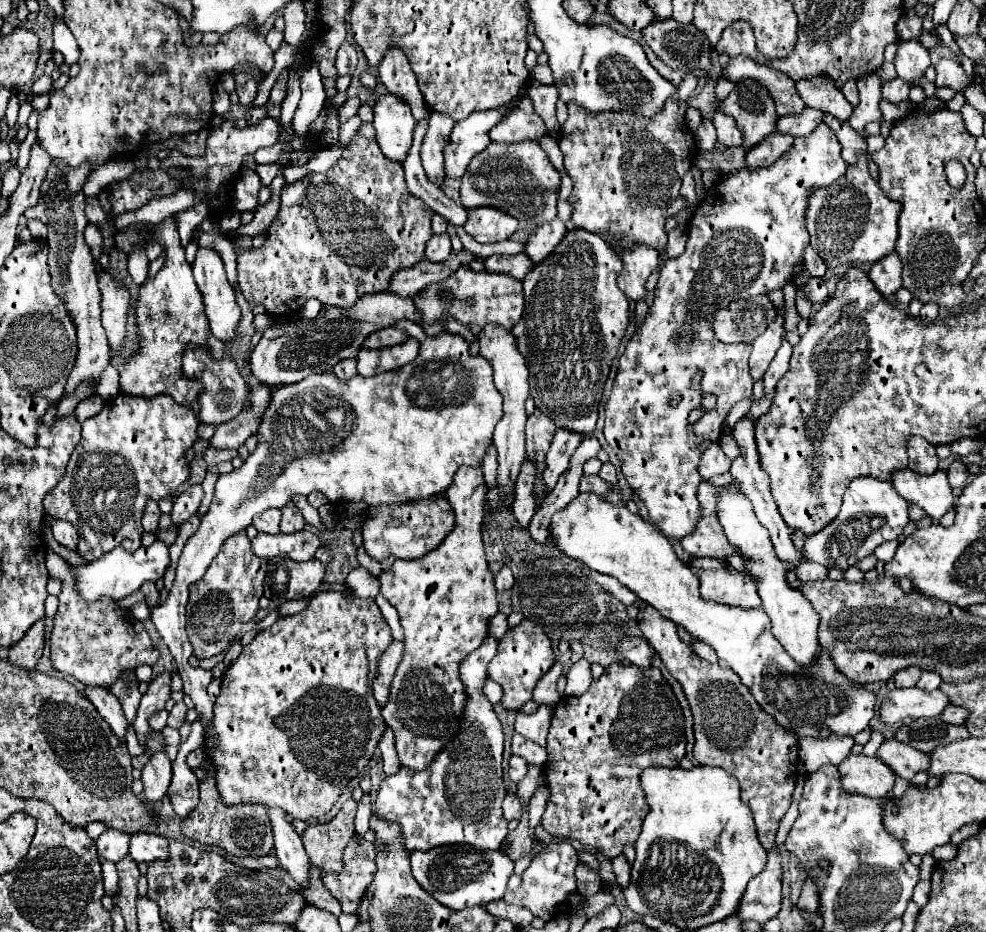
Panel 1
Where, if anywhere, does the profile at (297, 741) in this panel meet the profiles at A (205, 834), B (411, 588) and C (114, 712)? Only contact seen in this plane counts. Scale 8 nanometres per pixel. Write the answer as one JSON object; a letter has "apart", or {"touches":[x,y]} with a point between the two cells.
{"A":{"touches":[219,794]},"B":{"touches":[382,717]},"C":"apart"}

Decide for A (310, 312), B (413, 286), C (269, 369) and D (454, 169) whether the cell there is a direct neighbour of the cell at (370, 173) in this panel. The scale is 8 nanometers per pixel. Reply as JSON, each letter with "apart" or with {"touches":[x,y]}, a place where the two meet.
{"A":{"touches":[307,300]},"B":{"touches":[399,270]},"C":{"touches":[355,302]},"D":"apart"}

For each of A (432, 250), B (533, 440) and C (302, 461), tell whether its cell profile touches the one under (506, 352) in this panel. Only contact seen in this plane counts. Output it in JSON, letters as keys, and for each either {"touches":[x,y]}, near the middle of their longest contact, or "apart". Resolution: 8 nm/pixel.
{"A":"apart","B":{"touches":[525,436]},"C":{"touches":[496,390]}}

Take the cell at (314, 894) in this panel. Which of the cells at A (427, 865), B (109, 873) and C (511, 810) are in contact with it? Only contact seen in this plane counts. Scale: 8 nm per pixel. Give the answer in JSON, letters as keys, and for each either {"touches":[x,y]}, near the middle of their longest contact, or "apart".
{"A":"apart","B":"apart","C":"apart"}

